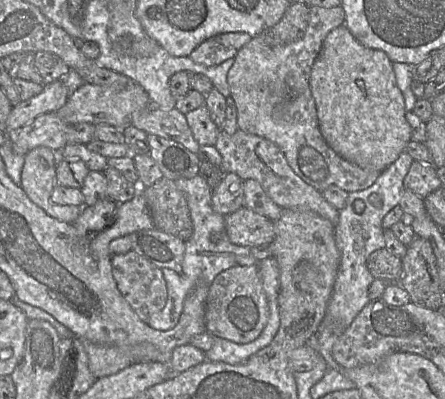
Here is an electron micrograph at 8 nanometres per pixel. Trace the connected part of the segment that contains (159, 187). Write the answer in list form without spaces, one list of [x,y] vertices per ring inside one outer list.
[[[165,177],[141,189],[155,228],[184,242],[193,234],[193,223],[185,194]]]

